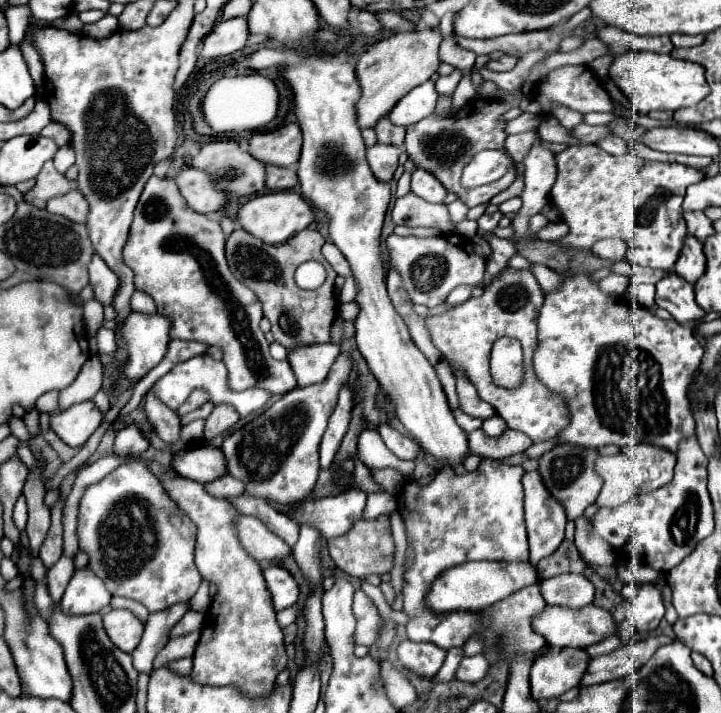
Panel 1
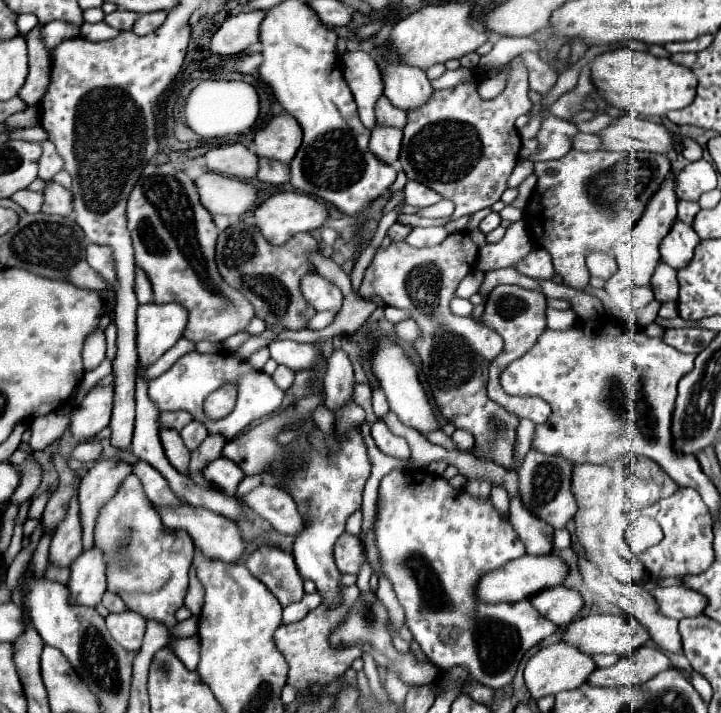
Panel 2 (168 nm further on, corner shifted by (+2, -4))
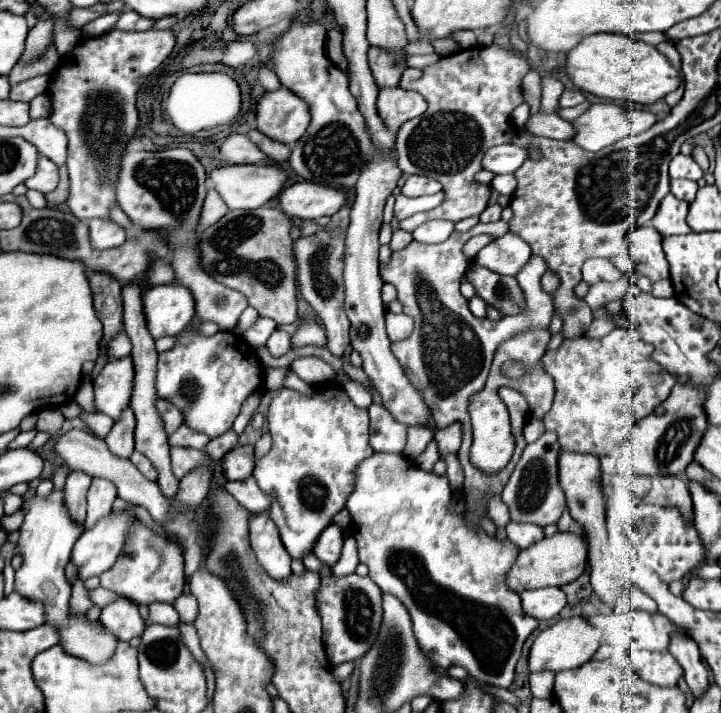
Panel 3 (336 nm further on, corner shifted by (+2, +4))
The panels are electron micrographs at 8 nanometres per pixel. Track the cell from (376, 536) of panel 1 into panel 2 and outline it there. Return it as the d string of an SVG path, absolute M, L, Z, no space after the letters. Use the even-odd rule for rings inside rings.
M343 533L337 543L335 543L335 563L337 563L337 569L341 573L351 573L351 575L357 575L361 565L365 563L367 555L365 555L365 547L363 547L363 541L357 537L357 535L351 535L351 533Z

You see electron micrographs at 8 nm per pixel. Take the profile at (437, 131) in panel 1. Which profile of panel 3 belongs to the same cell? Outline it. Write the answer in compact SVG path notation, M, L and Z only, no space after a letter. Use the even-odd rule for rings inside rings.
M499 45L463 49L425 69L407 67L399 85L421 93L427 101L427 111L409 119L397 131L397 163L403 173L423 173L443 185L445 201L425 213L417 213L401 221L401 229L413 231L431 219L461 221L481 215L487 207L491 189L477 183L473 177L481 169L481 157L495 145L509 143L517 135L511 111L523 103L521 79L531 65L525 57L507 51Z

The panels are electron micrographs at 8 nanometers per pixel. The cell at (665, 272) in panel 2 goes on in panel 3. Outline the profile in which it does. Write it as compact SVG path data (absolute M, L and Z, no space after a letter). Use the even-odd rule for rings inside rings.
M651 225L633 227L629 233L631 259L635 261L637 269L643 275L647 275L651 281L659 281L659 279L669 277L669 265L665 263L661 239L663 237Z

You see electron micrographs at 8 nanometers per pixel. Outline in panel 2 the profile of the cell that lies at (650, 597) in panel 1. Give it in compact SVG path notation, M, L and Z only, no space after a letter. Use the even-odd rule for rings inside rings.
M657 587L651 591L651 597L655 599L659 613L673 619L701 615L705 607L705 597L685 587Z

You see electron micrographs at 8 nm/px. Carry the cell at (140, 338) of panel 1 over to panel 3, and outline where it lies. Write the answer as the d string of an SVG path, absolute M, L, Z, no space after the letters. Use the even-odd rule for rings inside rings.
M155 285L143 297L147 327L155 339L181 333L195 317L195 299L183 285Z

